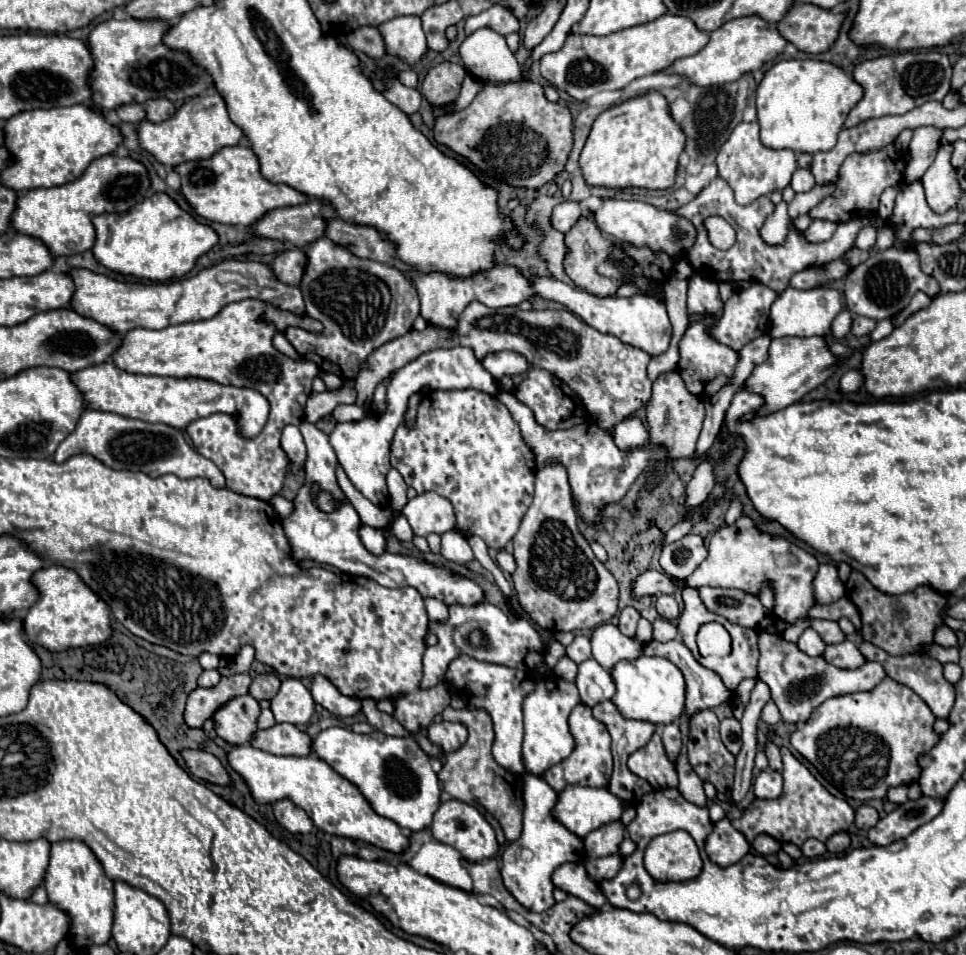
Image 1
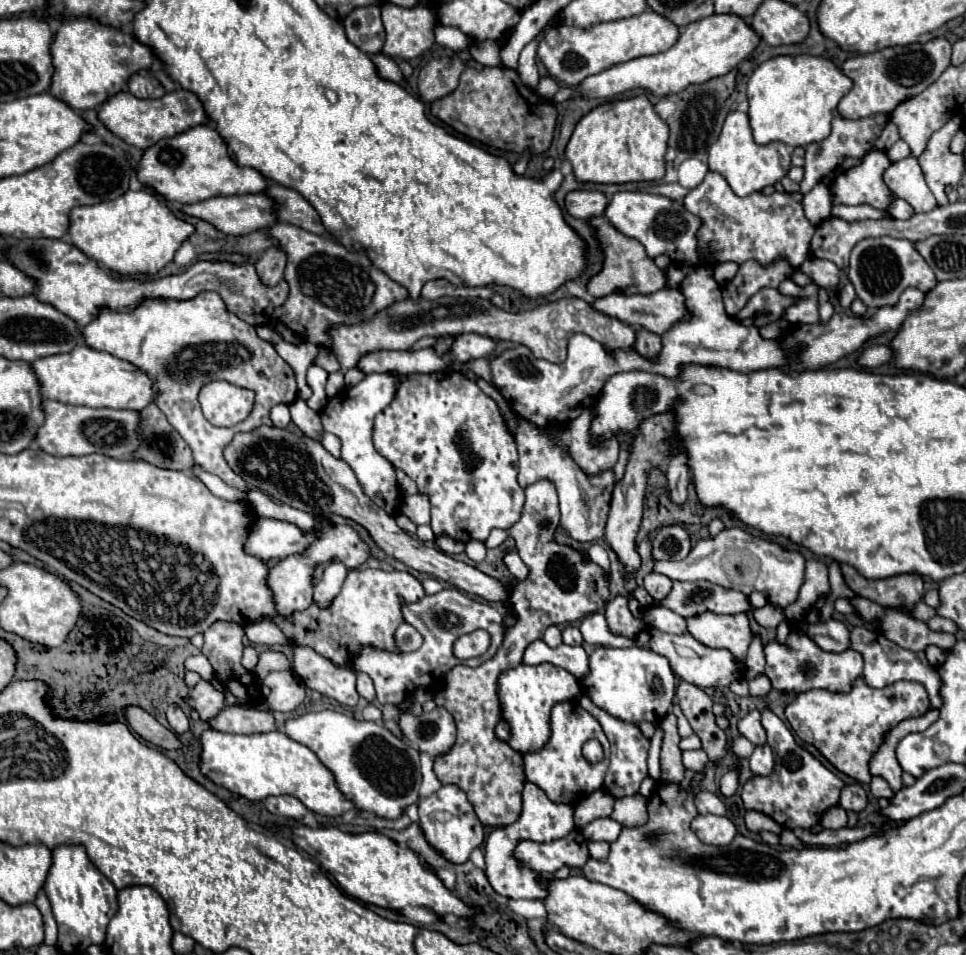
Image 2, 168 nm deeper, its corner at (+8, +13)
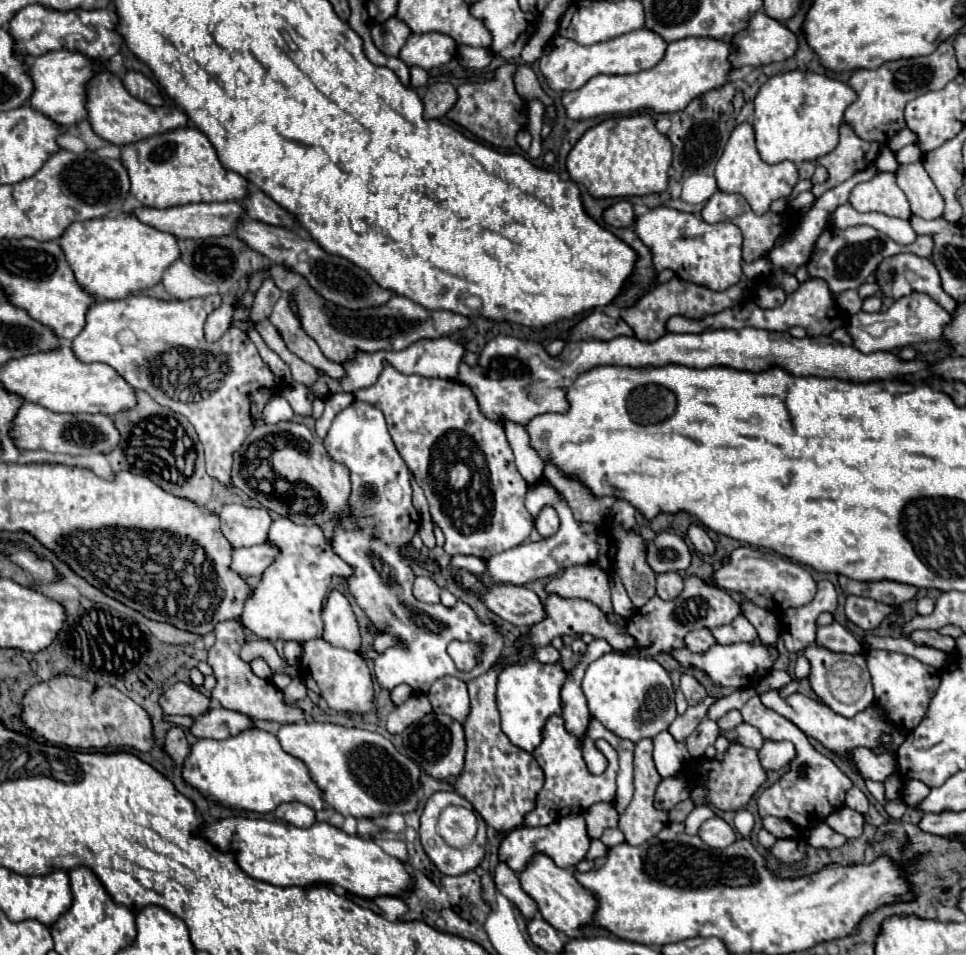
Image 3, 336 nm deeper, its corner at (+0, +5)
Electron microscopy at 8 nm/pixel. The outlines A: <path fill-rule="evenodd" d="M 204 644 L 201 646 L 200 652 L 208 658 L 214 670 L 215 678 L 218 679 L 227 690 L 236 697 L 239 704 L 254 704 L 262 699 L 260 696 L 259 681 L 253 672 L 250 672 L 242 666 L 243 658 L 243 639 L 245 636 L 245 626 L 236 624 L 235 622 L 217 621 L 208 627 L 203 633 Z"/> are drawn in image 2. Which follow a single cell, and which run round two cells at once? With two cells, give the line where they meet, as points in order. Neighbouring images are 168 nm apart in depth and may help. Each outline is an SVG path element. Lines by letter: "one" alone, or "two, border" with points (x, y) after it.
A: one

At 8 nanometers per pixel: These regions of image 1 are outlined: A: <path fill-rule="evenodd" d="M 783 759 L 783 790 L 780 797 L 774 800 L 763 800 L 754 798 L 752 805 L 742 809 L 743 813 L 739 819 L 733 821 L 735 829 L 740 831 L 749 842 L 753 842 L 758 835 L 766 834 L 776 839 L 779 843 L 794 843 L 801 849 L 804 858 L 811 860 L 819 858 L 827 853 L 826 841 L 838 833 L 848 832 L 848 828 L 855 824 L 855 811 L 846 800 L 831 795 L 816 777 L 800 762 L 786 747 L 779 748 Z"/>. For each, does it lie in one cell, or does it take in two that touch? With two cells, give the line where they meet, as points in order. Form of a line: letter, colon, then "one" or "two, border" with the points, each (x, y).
A: two, border (824, 843), (817, 838), (810, 837), (799, 847)

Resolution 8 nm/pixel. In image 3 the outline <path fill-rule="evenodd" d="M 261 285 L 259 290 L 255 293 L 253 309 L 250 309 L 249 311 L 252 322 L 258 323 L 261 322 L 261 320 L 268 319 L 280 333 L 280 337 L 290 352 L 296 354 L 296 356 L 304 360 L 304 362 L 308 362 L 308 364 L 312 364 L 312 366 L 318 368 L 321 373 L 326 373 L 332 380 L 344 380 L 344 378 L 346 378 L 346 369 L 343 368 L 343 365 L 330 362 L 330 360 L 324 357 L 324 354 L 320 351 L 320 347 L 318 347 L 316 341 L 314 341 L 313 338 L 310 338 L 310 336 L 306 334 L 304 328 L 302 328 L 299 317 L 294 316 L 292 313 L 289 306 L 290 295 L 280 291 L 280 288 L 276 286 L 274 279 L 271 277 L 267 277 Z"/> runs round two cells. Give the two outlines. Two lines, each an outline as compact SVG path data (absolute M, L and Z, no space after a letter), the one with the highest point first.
M267 277L261 285L255 293L253 309L249 311L250 318L254 323L269 318L274 304L283 296L283 291L276 286L273 278Z
M283 293L283 296L274 304L274 309L272 309L270 317L267 319L278 330L290 352L296 354L304 362L318 368L321 373L326 373L332 380L344 380L346 369L343 368L343 365L330 362L324 357L316 341L310 338L302 328L299 317L292 313L289 306L289 297L290 295L287 293Z

